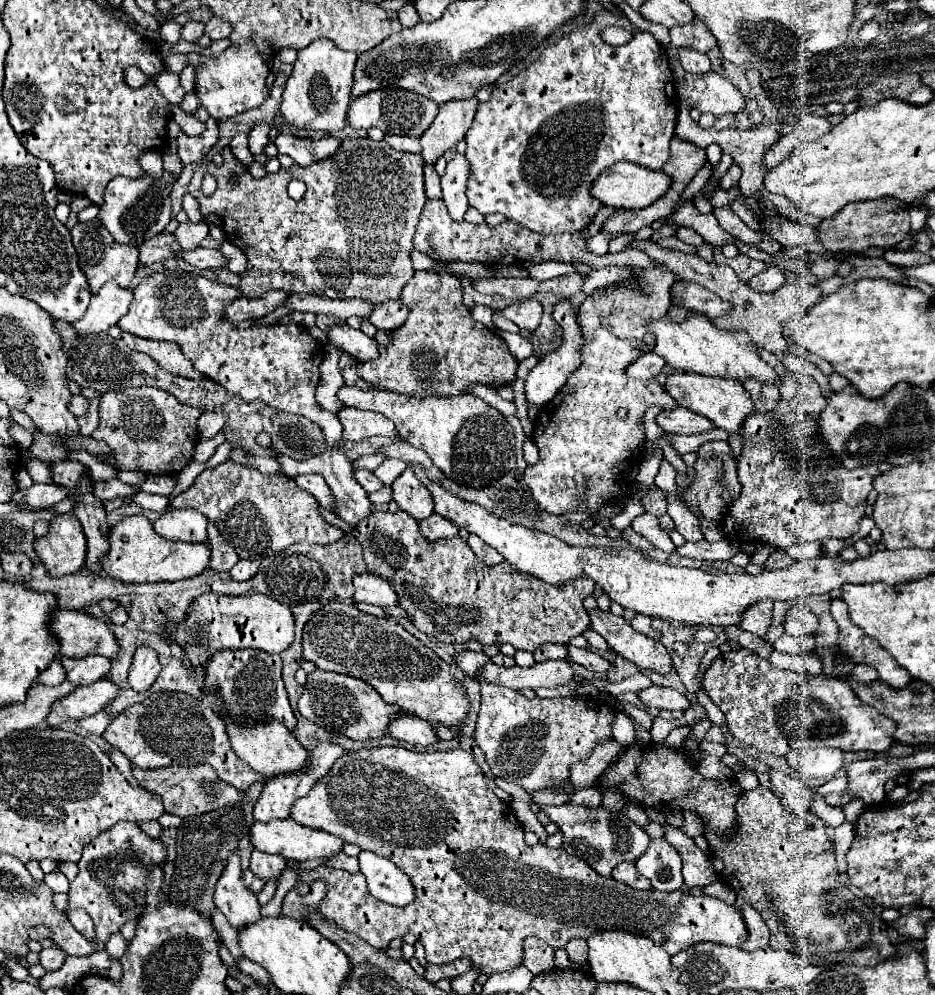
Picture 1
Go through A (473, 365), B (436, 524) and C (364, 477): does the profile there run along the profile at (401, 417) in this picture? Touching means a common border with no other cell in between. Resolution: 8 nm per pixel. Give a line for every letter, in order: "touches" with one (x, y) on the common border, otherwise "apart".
A: touches (418, 397)
B: apart
C: apart

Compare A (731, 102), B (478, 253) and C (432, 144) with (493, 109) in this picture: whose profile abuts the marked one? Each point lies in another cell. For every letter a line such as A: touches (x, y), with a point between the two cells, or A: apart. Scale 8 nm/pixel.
A: touches (676, 90)
B: touches (544, 233)
C: touches (472, 121)

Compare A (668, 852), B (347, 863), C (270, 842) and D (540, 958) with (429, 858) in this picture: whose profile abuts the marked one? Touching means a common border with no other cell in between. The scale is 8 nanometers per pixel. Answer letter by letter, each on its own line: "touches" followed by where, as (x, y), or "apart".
A: touches (664, 891)
B: touches (341, 869)
C: touches (318, 829)
D: touches (537, 937)

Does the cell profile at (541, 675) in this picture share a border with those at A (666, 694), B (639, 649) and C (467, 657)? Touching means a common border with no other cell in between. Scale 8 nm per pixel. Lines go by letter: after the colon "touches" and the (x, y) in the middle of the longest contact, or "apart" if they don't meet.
A: apart
B: apart
C: touches (480, 669)

